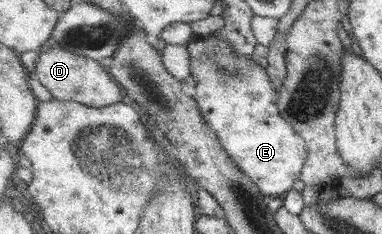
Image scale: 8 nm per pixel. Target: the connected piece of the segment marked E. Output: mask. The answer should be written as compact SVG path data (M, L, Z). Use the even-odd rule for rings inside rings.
M216 36L197 37L187 48L190 52L192 75L197 81L193 98L200 104L204 118L212 130L220 136L220 142L224 144L223 148L231 156L231 160L252 178L252 182L260 187L264 195L275 197L286 194L294 186L294 182L301 180L303 168L309 158L309 149L307 139L283 117L279 108L279 92L274 87L267 69L256 64L255 59L239 58L231 43ZM220 68L226 68L228 72L238 75L231 76L226 73L223 76Z

